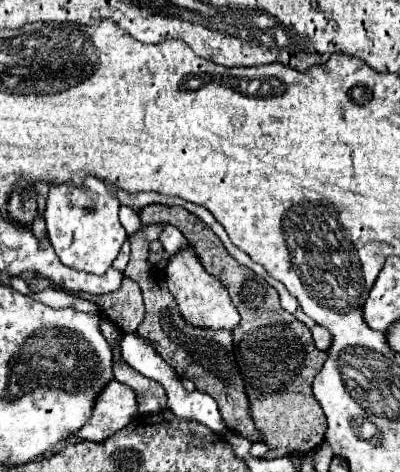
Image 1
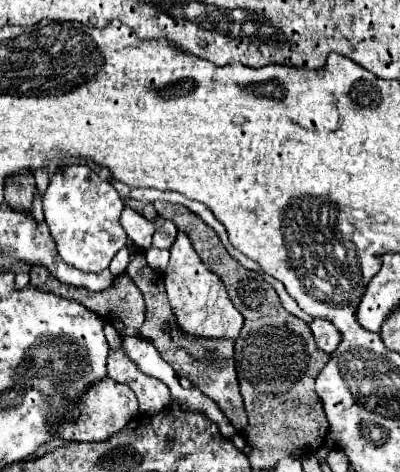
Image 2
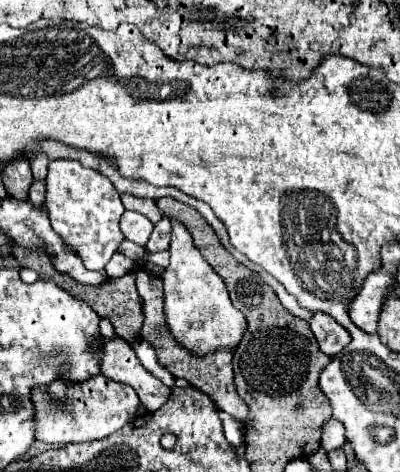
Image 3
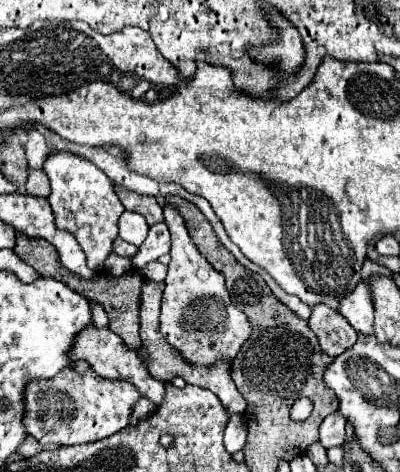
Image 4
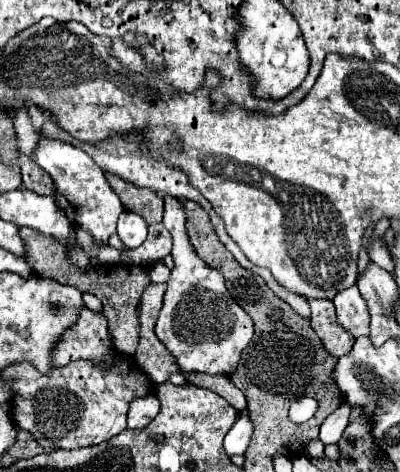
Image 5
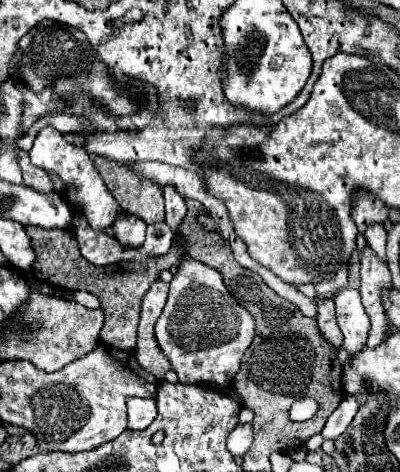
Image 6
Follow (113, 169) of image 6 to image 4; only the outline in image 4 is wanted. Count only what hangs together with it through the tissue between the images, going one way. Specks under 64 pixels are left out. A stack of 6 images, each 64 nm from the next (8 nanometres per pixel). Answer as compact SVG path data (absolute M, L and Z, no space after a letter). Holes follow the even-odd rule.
M114 184L114 188L126 210L142 214L148 224L156 224L162 220L162 206L154 196L136 196L136 192L128 188L120 188L120 184Z

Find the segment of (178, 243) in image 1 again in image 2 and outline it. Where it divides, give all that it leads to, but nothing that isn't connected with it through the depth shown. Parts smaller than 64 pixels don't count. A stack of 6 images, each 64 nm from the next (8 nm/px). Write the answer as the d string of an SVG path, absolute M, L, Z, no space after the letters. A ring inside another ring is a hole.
M160 220L156 224L152 246L154 248L170 248L174 240L176 240L176 226L170 220Z

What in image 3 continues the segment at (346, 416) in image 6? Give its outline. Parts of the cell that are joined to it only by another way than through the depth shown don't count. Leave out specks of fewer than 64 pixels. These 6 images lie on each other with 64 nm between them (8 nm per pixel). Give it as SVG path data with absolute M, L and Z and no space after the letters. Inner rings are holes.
M328 420L326 424L324 424L324 428L322 428L322 448L326 450L326 452L330 452L330 450L334 450L334 448L342 448L344 446L344 442L346 442L346 438L344 438L344 426L340 426L340 422L338 420Z

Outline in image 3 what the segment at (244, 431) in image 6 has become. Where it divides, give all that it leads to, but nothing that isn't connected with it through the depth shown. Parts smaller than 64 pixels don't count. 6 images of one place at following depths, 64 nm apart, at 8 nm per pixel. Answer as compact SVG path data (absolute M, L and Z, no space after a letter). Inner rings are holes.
M220 412L220 420L224 424L224 434L226 434L226 440L232 448L240 448L242 442L244 442L244 426L242 422L238 422L236 418L228 416L226 412Z

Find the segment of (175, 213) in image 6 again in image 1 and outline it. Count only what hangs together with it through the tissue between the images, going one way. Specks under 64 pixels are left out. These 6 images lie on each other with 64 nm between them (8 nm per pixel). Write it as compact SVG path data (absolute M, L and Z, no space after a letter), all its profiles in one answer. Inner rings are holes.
M182 248L180 252L170 256L170 262L166 266L166 284L180 308L180 314L188 324L196 328L228 330L228 332L232 332L240 324L240 314L234 308L224 284L204 270L204 266L190 248Z

